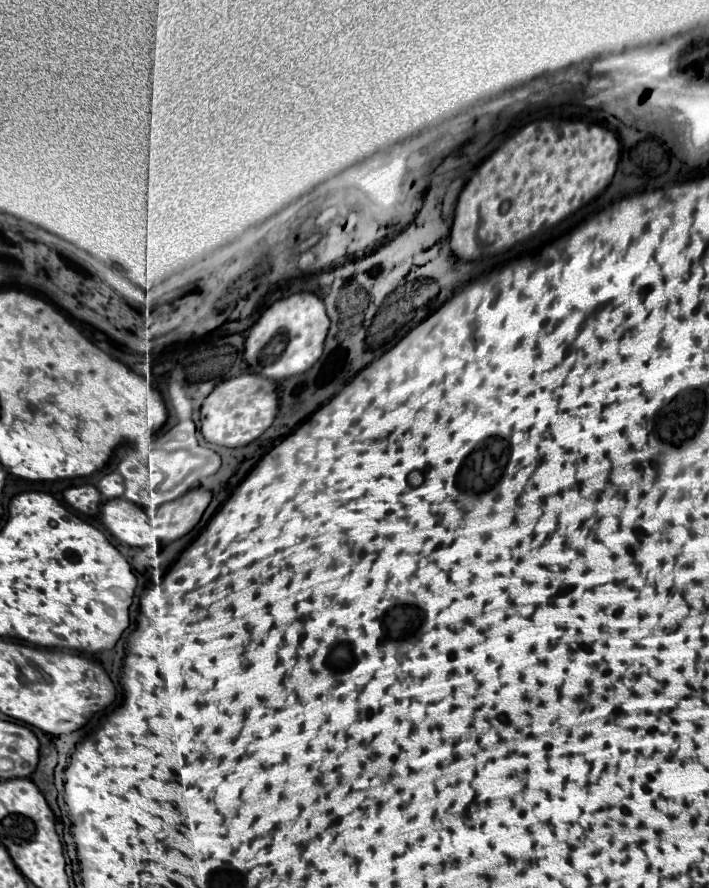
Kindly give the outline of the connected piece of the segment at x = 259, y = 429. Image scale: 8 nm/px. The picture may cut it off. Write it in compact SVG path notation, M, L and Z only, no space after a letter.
M240 374L218 384L202 404L202 436L210 444L238 448L254 442L266 428L272 426L278 412L276 382L256 374Z

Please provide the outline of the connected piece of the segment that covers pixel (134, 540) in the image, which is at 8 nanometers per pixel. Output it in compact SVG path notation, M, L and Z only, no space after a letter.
M126 498L106 500L102 506L102 524L128 546L150 544L150 524L146 512Z

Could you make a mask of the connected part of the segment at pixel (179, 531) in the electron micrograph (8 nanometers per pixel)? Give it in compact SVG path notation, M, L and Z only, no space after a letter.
M196 488L158 508L158 532L162 542L174 542L188 534L208 508L212 492Z

